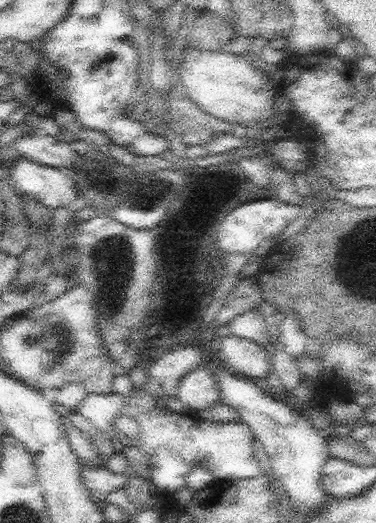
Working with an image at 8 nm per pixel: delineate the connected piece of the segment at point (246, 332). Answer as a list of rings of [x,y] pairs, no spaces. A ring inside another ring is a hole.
[[[262,305],[255,310],[248,310],[244,314],[240,314],[228,324],[230,333],[239,338],[254,340],[263,346],[268,345],[270,334],[268,334],[268,326],[265,320],[268,311],[269,309]]]

